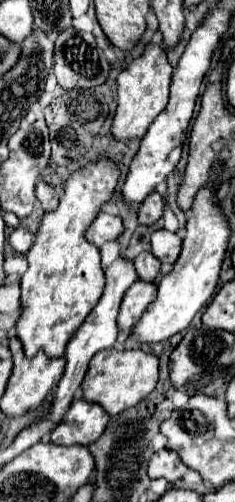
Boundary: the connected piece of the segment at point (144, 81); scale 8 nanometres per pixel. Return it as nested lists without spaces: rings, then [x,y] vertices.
[[[146,44],[144,52],[128,66],[124,68],[118,78],[118,108],[116,118],[112,124],[112,134],[118,140],[130,140],[130,138],[142,138],[146,134],[146,128],[154,122],[154,116],[162,112],[168,104],[168,84],[172,76],[172,66],[168,62],[168,56],[162,46],[158,44]]]

